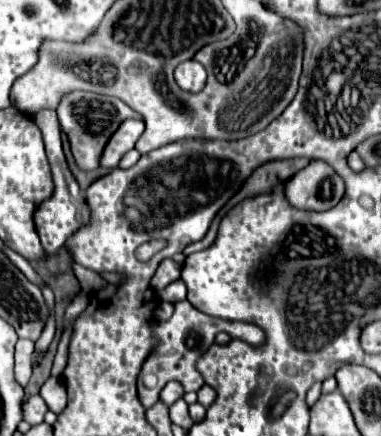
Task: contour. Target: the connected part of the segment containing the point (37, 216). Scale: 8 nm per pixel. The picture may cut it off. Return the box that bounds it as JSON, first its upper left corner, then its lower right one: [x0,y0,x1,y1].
[30,110,90,254]

